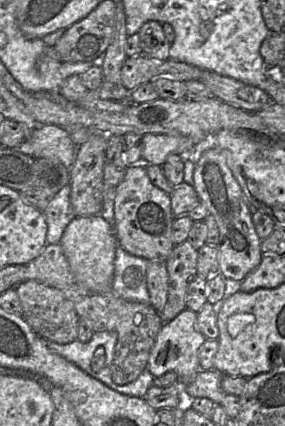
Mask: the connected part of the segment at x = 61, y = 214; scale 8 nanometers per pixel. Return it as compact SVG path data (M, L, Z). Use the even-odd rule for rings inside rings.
M65 185L44 210L47 222L47 244L60 243L62 235L69 223L76 217L70 201L71 186Z

